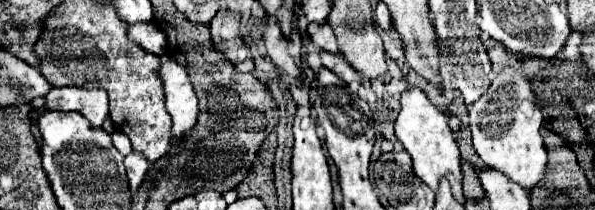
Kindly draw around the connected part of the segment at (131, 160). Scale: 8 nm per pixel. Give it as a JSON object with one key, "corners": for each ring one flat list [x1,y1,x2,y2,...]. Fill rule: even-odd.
{"corners":[[131,151,125,157,125,169,127,169,127,177,129,177,129,189,131,193,137,193,147,169,149,169,149,161,143,159,143,155,139,155,139,151]]}

